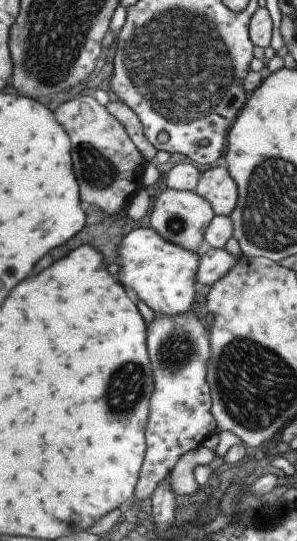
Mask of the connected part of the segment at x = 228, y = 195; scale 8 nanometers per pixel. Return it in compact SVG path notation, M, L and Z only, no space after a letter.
M226 166L204 171L195 191L212 203L217 215L231 215L239 204L239 186Z

